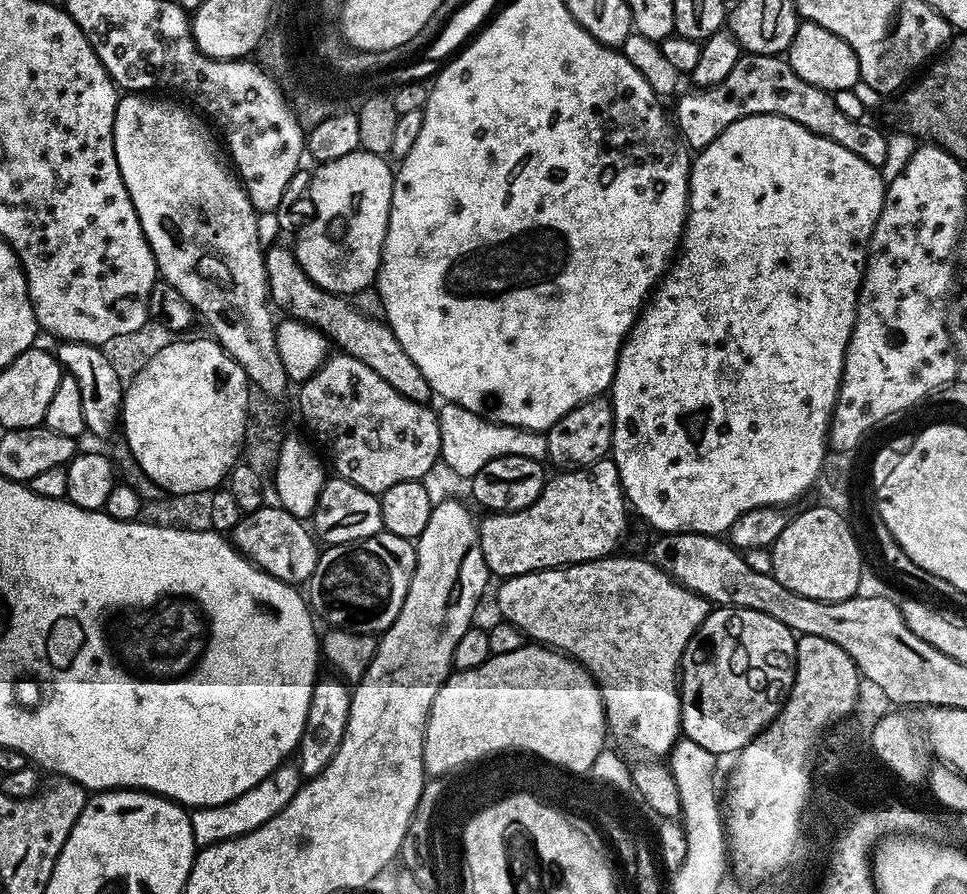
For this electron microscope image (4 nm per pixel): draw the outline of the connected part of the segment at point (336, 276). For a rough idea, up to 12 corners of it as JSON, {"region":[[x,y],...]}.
{"region":[[361,150],[311,173],[294,251],[319,288],[377,283],[393,165]]}

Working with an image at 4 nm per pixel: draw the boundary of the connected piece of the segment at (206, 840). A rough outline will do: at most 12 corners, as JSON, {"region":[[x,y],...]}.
{"region":[[285,762],[218,806],[191,809],[197,845],[226,842],[270,822],[298,794]]}

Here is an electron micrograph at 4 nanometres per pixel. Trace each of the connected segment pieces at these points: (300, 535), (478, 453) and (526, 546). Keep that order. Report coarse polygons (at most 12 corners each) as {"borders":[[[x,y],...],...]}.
{"borders":[[[279,506],[241,515],[230,539],[276,580],[307,585],[321,554]],[[457,404],[437,411],[441,461],[464,478],[494,458],[547,457],[543,433]],[[611,458],[479,521],[496,578],[611,556],[630,505]]]}

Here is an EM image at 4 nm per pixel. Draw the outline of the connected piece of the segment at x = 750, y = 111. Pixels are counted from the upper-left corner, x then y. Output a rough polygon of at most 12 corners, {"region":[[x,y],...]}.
{"region":[[741,55],[693,87],[674,127],[710,146],[747,116],[785,116],[881,169],[885,130],[780,56]]}

